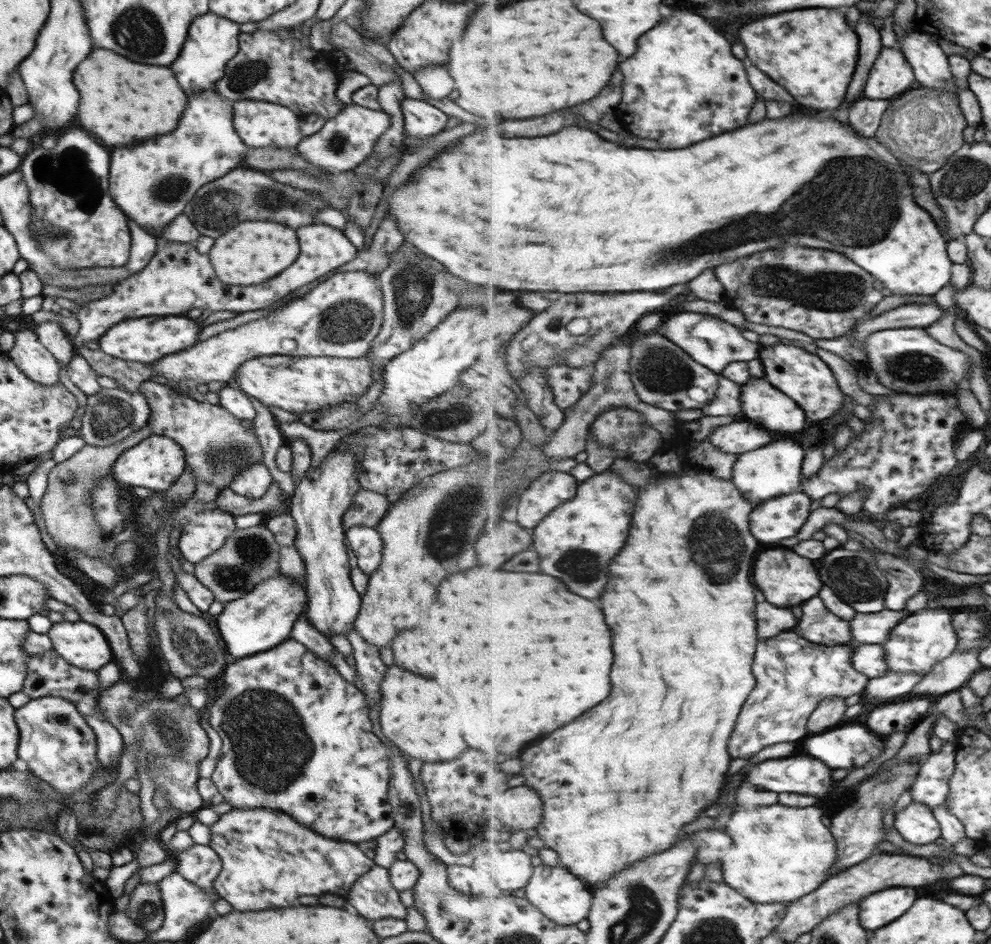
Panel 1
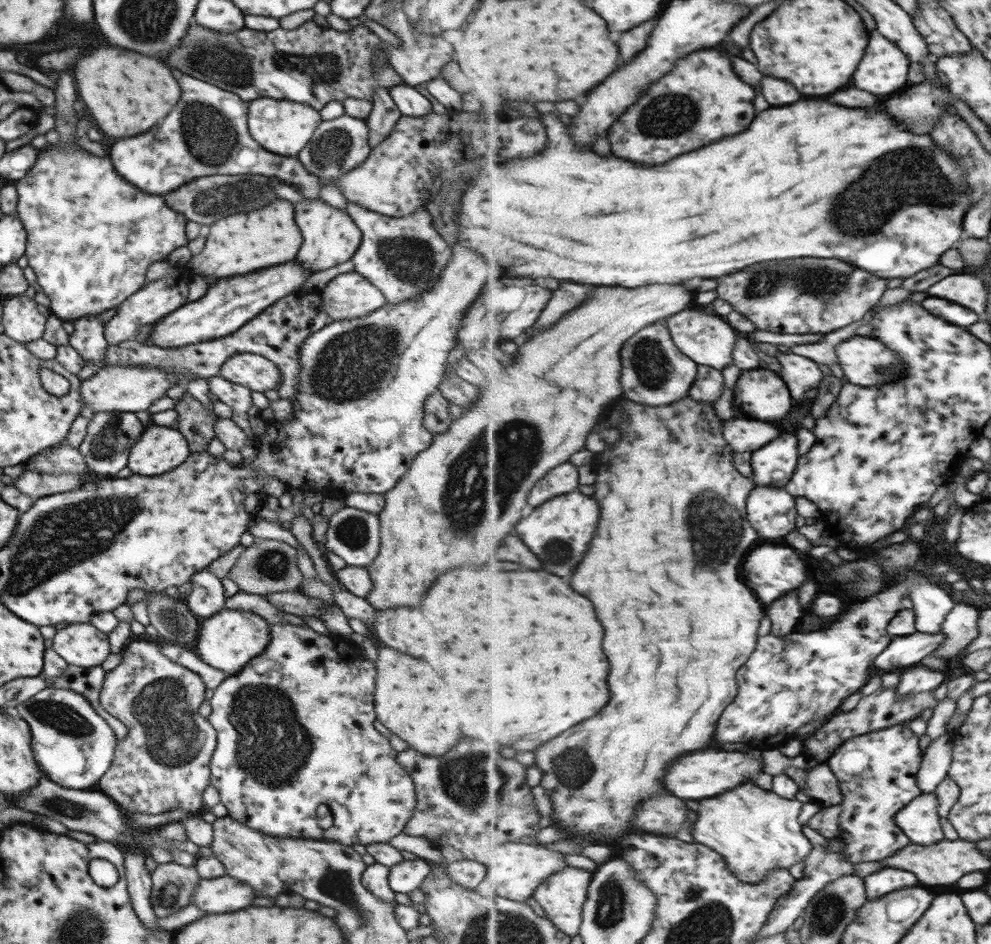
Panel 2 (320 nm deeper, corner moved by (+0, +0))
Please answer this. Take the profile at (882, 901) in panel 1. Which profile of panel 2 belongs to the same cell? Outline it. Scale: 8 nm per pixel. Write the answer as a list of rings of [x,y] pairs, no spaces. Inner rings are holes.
[[[885,868],[881,872],[867,875],[865,880],[869,901],[881,898],[881,896],[885,896],[889,892],[919,884],[919,880],[917,880],[917,876],[913,872],[899,870],[899,868]]]

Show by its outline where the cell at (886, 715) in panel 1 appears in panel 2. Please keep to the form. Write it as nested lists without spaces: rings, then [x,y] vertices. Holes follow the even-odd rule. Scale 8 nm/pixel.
[[[915,665],[901,671],[902,677],[896,687],[899,698],[907,698],[907,695],[933,692],[941,684],[945,683],[945,672],[933,670],[924,665]]]

